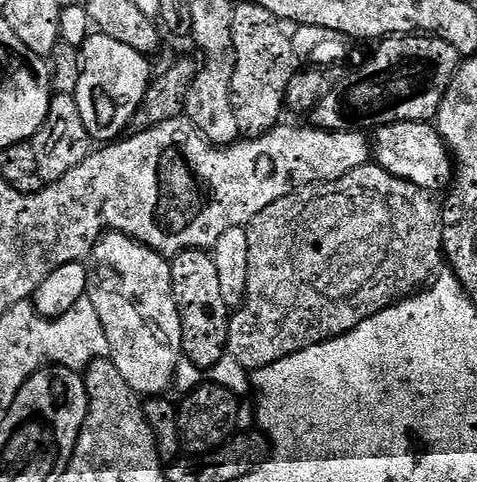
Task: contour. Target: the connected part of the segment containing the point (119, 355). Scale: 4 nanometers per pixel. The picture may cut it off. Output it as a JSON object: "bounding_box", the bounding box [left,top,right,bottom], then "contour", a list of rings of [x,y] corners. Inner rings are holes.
{"bounding_box":[85,281,175,397],"contour":[[[87,281],[85,297],[91,302],[93,309],[97,309],[97,317],[101,317],[101,325],[105,329],[105,337],[109,341],[111,362],[117,365],[117,373],[121,373],[121,377],[125,377],[125,385],[129,385],[129,389],[133,389],[136,395],[140,397],[159,397],[159,389],[161,389],[161,397],[166,396],[172,390],[175,382],[173,355],[153,339],[153,333],[147,331],[143,321],[139,319],[139,315],[123,299],[115,297],[117,289],[111,289],[109,285],[111,283],[107,283],[107,287],[103,287],[103,285],[93,285],[93,281]]]}

